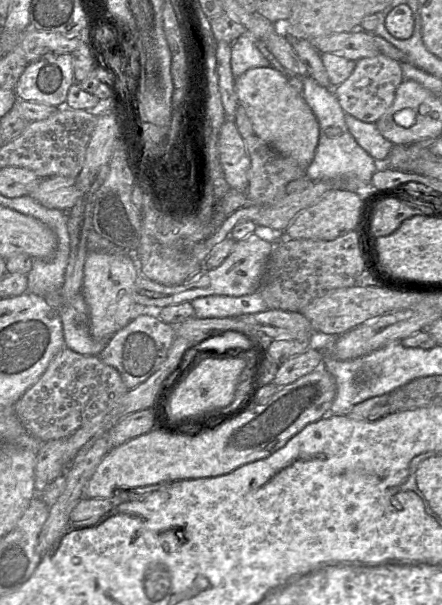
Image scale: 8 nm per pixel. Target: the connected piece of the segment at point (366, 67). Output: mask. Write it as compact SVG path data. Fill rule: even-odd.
M379 53L356 62L352 74L333 88L343 111L365 123L376 123L392 106L397 88L403 82L401 63Z

